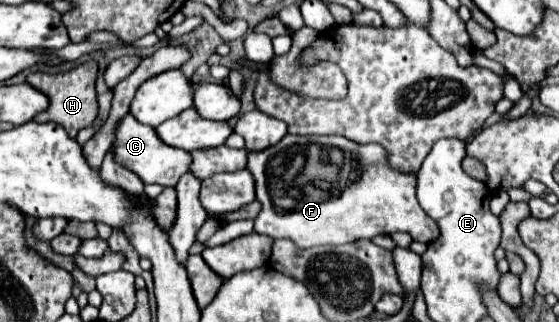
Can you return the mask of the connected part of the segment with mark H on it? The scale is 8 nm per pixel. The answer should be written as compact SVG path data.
M89 61L85 65L79 65L67 73L29 73L27 81L31 87L35 87L37 91L41 91L43 95L47 95L49 99L49 107L43 113L37 113L33 117L33 121L37 123L59 123L61 127L65 127L65 131L69 133L69 137L75 139L77 131L93 125L95 117L97 117L97 93L95 93L95 79L97 79L97 63Z

